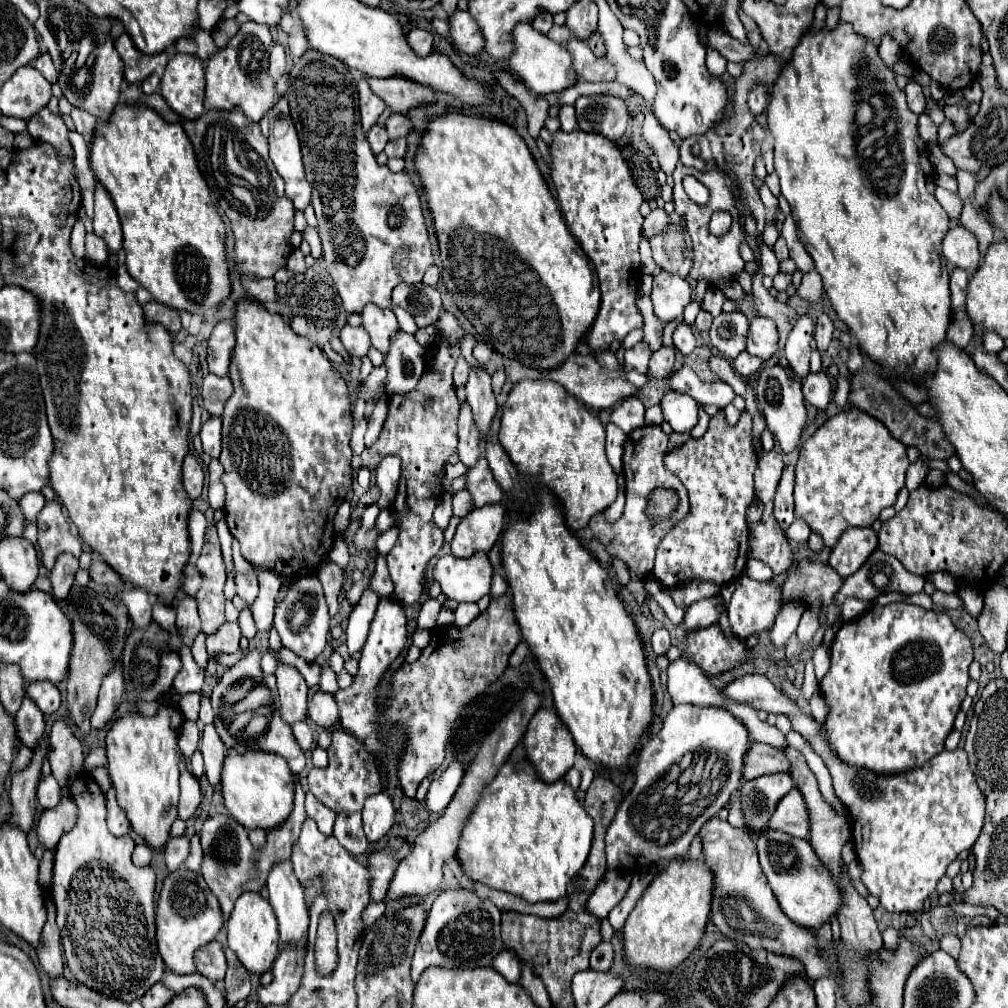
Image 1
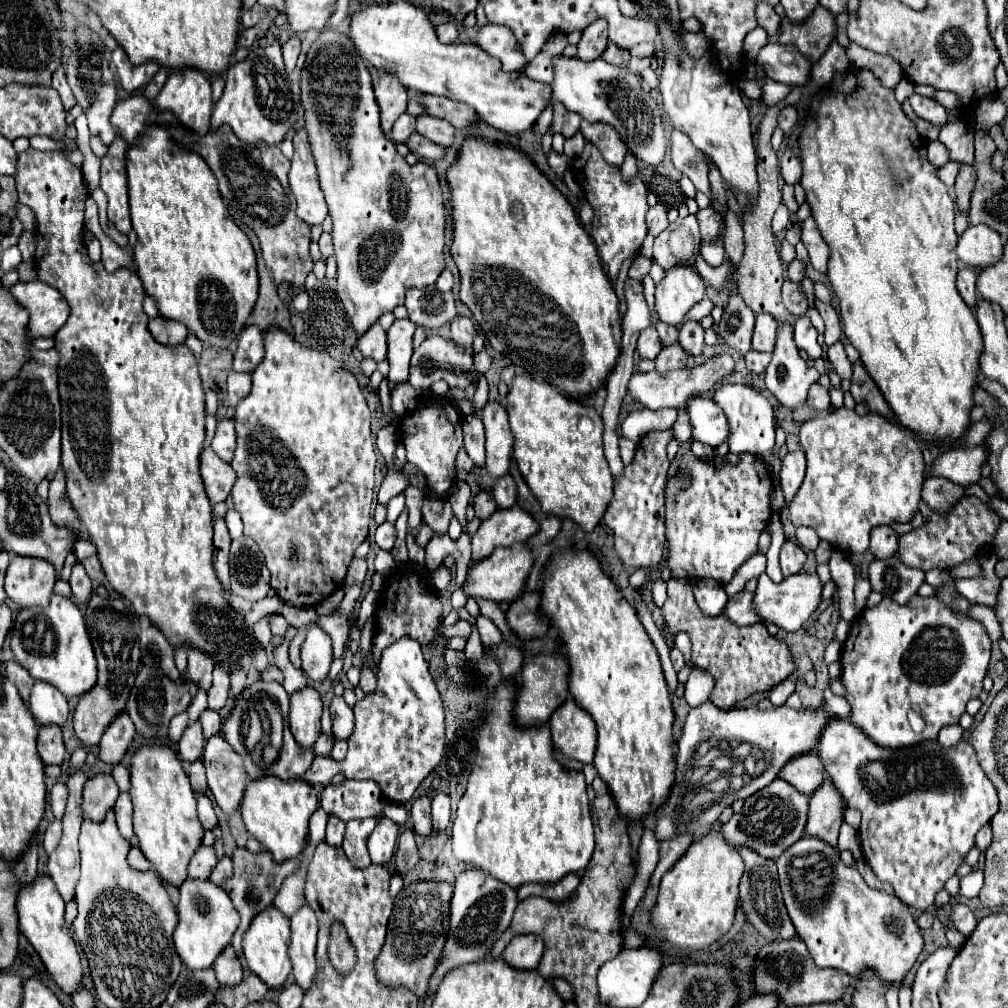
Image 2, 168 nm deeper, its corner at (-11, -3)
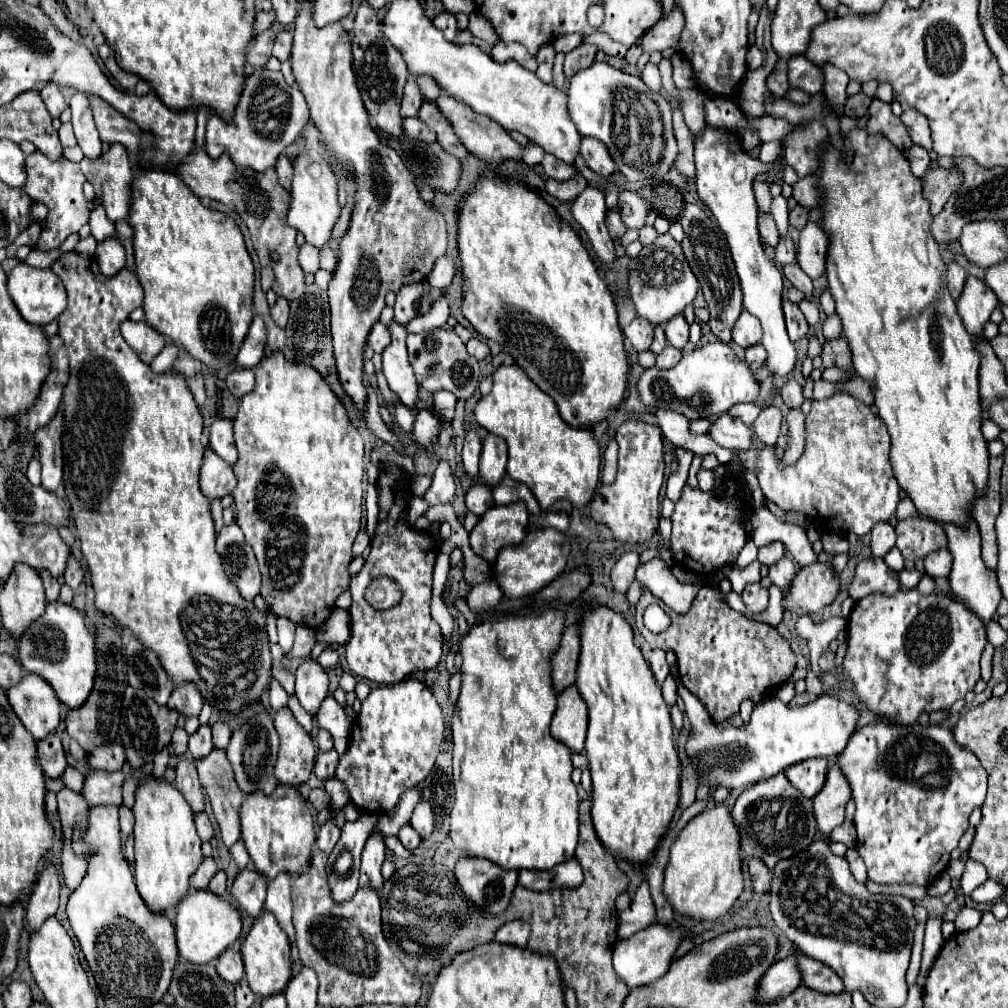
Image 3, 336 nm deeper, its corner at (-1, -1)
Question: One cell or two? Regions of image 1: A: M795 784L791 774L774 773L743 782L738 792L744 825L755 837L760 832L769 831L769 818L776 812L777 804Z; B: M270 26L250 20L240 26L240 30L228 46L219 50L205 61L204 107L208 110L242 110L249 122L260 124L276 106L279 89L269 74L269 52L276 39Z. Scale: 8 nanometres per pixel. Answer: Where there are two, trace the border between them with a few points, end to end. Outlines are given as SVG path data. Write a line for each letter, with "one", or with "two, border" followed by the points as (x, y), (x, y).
A: one
B: one

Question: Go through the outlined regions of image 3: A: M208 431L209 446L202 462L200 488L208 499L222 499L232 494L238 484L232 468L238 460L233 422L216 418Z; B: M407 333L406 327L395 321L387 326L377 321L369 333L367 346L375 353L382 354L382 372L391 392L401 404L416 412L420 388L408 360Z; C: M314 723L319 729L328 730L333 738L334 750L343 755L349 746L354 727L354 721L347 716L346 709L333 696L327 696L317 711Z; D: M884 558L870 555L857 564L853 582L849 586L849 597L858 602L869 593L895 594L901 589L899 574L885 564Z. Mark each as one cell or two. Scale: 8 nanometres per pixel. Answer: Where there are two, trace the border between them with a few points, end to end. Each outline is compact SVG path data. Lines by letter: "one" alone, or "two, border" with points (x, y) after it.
A: two, border (208, 449), (212, 449), (231, 467)
B: two, border (389, 325), (391, 339), (382, 353)
C: one
D: one

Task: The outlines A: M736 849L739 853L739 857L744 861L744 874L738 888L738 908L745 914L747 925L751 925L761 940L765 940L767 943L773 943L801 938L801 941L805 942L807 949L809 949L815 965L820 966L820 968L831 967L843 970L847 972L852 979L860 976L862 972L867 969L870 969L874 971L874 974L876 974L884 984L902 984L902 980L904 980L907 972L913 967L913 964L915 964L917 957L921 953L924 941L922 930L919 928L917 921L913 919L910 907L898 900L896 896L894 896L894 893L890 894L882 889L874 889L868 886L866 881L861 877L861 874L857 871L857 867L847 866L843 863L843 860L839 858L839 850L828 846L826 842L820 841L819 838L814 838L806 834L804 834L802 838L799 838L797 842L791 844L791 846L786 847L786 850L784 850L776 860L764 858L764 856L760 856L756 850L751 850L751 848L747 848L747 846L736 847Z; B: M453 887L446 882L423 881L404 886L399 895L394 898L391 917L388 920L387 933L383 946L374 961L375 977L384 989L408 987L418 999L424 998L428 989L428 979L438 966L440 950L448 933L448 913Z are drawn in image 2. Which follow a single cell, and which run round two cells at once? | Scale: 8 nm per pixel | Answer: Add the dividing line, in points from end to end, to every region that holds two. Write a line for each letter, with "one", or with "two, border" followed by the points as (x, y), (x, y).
A: two, border (776, 860), (775, 866), (783, 903), (798, 937)
B: one

